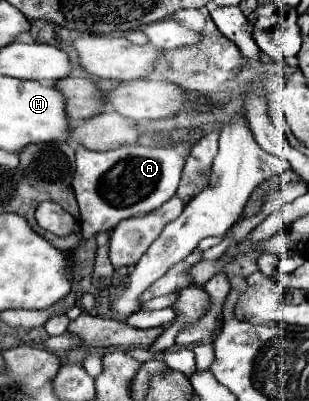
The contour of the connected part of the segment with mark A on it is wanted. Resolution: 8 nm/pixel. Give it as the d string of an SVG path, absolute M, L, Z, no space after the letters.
M184 140L166 148L122 146L120 150L94 152L88 148L76 150L76 170L72 188L80 206L82 240L86 242L100 230L114 230L120 220L136 214L148 214L160 208L176 194L192 142Z

